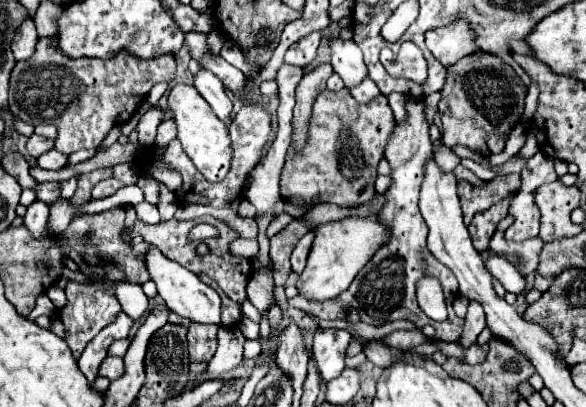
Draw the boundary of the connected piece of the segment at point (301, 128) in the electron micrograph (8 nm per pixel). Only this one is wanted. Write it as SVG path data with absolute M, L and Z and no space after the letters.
M319 64L311 72L307 72L297 86L297 104L293 110L293 144L301 148L307 138L307 122L311 114L313 100L321 90L325 90L327 78L333 74L331 64Z

